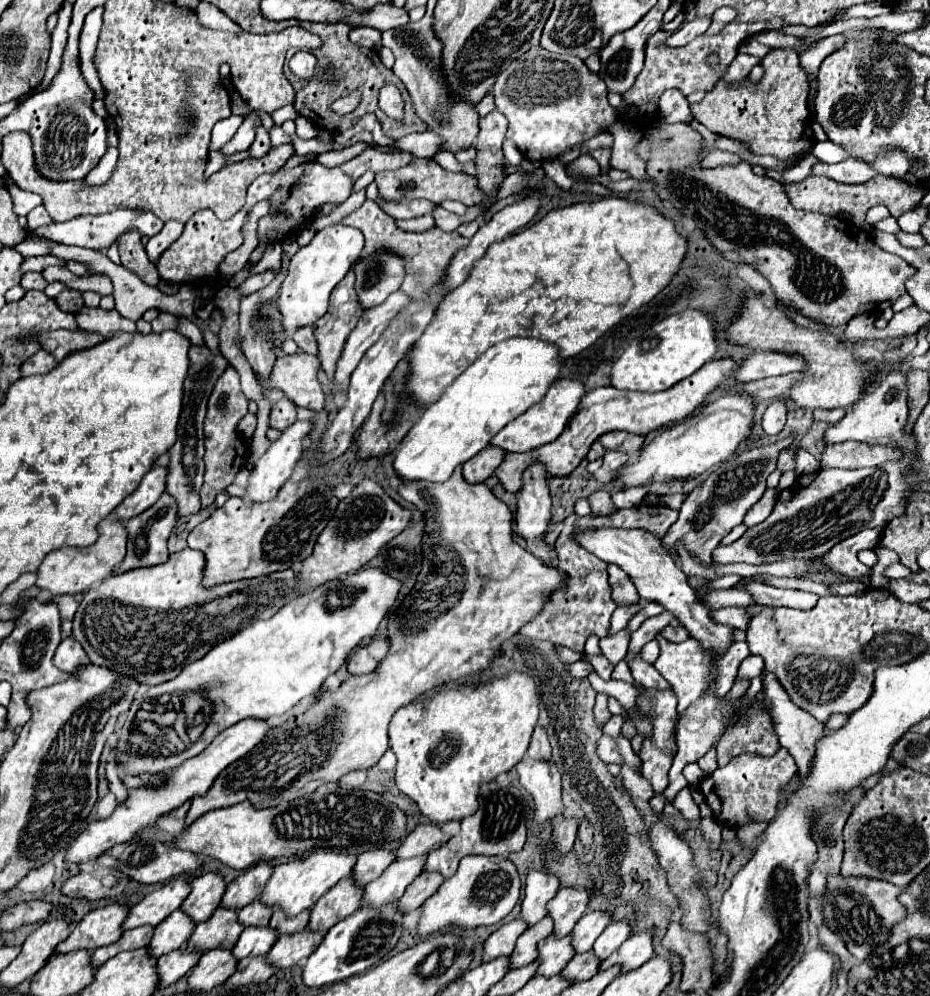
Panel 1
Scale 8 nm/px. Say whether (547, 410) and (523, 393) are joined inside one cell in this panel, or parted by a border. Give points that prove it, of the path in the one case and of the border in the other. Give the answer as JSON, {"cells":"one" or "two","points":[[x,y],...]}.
{"cells":"two","points":[[513,420],[520,417],[522,413],[528,411],[536,403],[541,403],[542,399],[546,398],[547,390],[550,390],[550,387],[556,383]]}

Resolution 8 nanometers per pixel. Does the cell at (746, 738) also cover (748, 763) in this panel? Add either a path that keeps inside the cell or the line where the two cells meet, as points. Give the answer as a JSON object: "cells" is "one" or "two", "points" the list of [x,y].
{"cells":"two","points":[[718,767],[726,766],[735,756],[744,753],[755,753],[762,757],[771,757],[778,752],[781,746]]}

